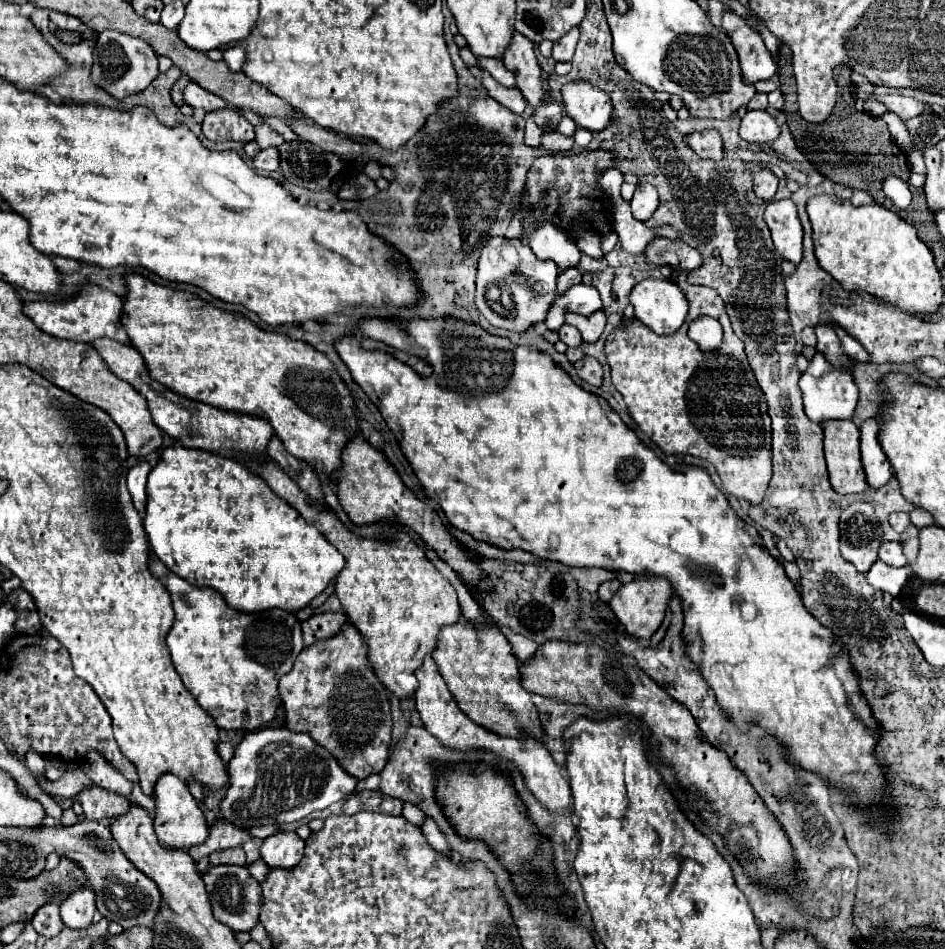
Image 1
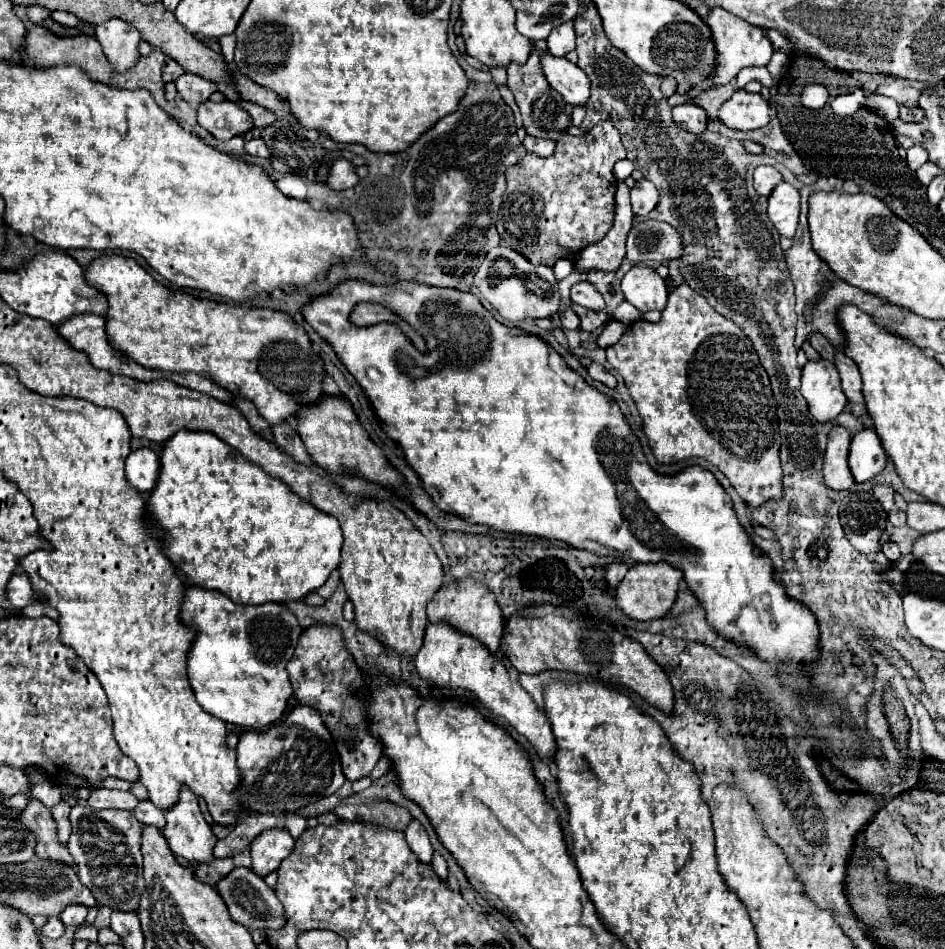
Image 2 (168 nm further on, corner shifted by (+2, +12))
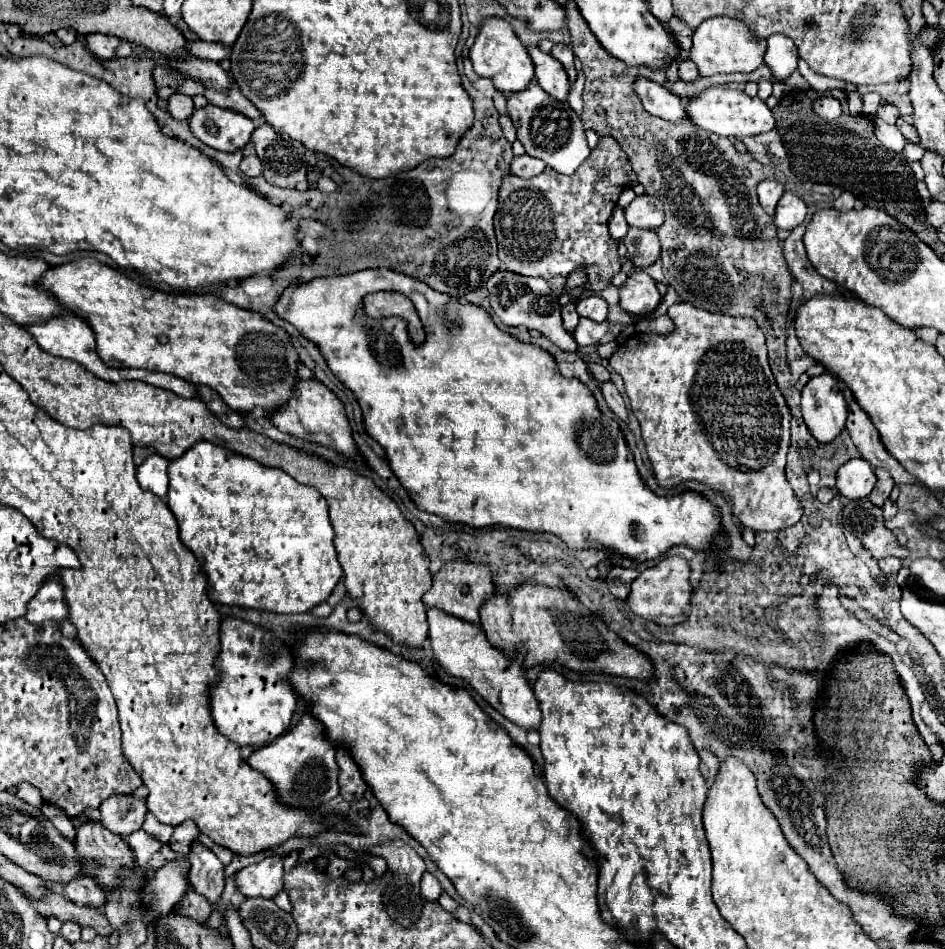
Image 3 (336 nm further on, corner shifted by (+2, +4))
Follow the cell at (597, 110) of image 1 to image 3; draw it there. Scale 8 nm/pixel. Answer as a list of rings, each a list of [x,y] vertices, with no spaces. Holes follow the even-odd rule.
[[[528,45],[528,53],[530,53],[530,59],[534,61],[534,75],[536,75],[538,85],[548,95],[564,101],[570,91],[570,83],[560,61],[556,61],[548,53],[542,53],[536,45]]]

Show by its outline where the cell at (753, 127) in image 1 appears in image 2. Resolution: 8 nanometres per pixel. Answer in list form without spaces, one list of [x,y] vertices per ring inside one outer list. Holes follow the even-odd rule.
[[[738,89],[734,97],[722,105],[718,117],[724,125],[732,129],[740,131],[760,129],[770,121],[770,103],[758,93]]]

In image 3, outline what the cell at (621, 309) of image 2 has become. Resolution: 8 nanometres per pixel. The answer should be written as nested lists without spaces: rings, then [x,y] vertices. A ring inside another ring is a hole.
[[[590,295],[590,297],[584,297],[584,299],[578,301],[578,313],[580,313],[580,317],[602,323],[602,321],[606,321],[608,305],[606,305],[606,301],[602,297]]]

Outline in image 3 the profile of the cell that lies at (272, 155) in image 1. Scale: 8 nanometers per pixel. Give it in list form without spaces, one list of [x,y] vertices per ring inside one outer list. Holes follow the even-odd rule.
[[[256,155],[244,157],[238,169],[240,169],[240,173],[244,173],[244,175],[248,175],[248,177],[258,177],[258,175],[262,175],[262,165],[260,165],[260,159],[258,159]]]

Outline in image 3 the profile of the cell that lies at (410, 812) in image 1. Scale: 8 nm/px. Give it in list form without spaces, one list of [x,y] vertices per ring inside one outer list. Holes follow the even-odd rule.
[[[424,873],[422,875],[422,897],[426,901],[438,901],[440,893],[442,893],[442,887],[440,887],[438,879],[430,873]]]

